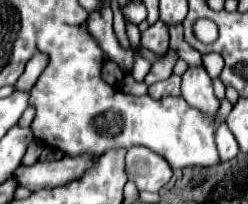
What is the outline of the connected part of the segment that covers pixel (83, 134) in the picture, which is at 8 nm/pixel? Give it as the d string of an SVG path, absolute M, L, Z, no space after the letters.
M50 19L38 35L38 49L50 57L48 67L30 91L30 105L36 107L32 131L44 147L60 149L66 155L100 155L112 147L144 145L162 155L172 169L222 163L214 143L212 119L190 107L182 97L164 97L160 101L148 95L132 97L102 81L100 71L106 55L84 27Z

